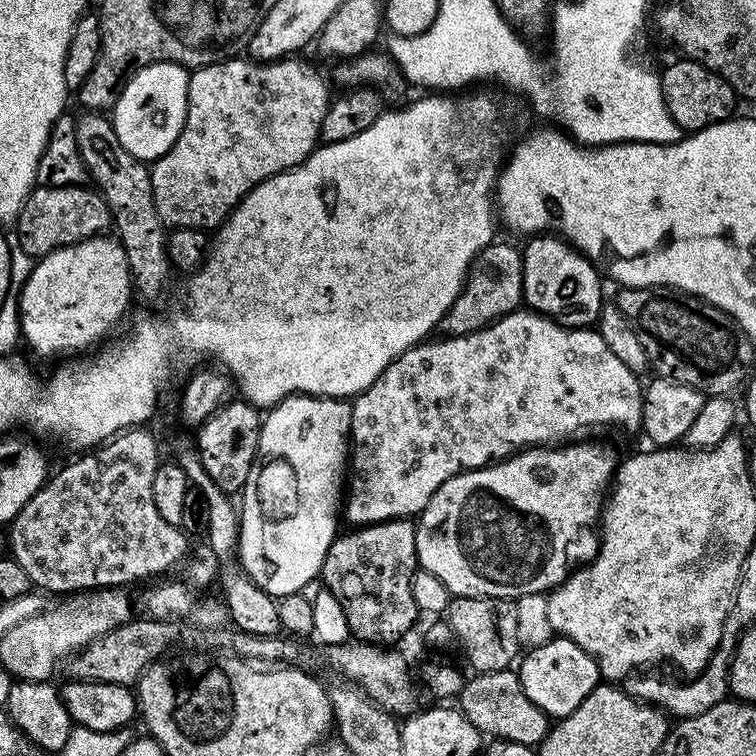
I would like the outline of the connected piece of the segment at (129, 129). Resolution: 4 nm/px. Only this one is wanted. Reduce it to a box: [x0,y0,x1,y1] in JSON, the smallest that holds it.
[110,64,189,162]

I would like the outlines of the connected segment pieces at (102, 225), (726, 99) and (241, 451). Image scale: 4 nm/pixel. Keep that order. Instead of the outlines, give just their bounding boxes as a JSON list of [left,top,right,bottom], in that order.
[[14,184,112,258],[660,58,738,134],[198,402,262,494]]

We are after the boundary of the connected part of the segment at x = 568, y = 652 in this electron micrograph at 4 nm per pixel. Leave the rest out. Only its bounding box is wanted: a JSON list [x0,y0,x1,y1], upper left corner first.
[517,637,601,720]

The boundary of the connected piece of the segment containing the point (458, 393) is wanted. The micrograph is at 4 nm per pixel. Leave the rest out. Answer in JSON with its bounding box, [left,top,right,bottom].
[342,310,644,526]

